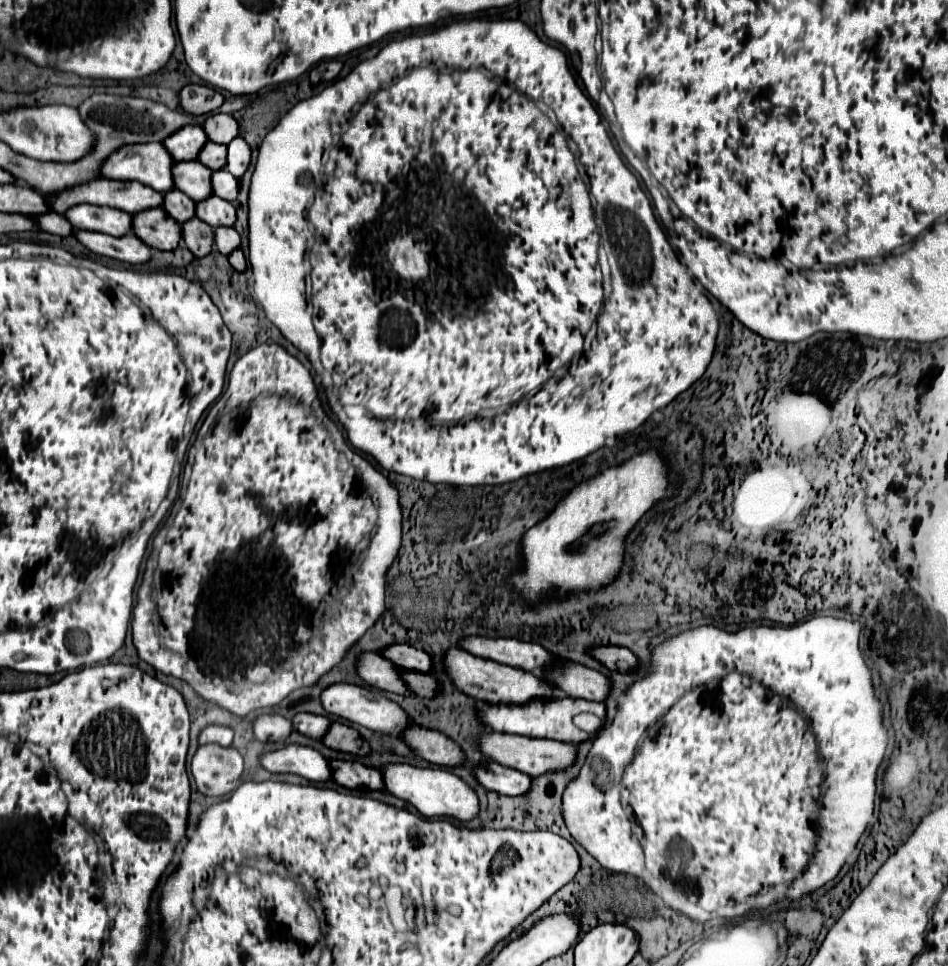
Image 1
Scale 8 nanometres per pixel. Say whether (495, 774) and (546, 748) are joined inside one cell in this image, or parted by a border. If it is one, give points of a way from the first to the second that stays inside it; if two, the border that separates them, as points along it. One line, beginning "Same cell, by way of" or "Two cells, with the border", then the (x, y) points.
Two cells, with the border (490, 761), (502, 764), (504, 767), (511, 767), (533, 778)

